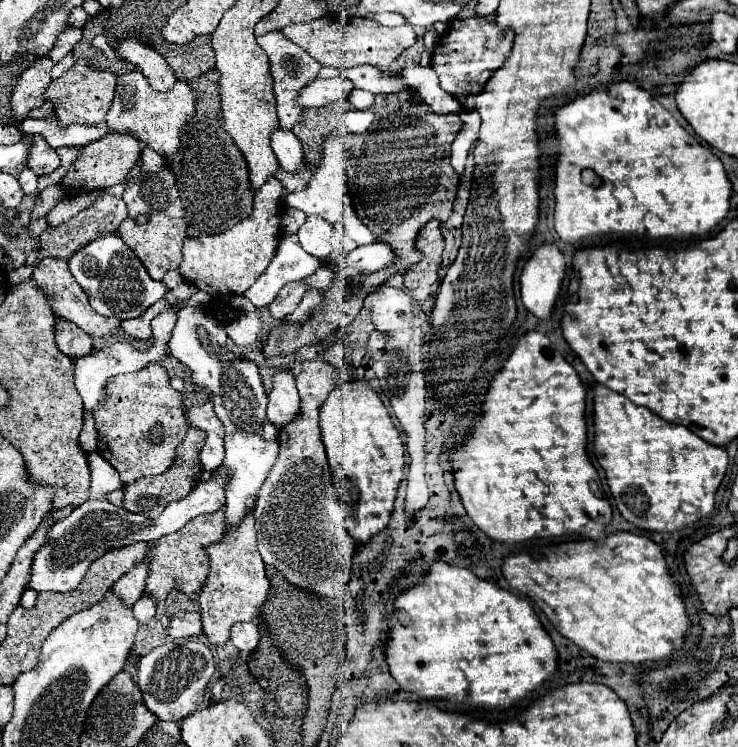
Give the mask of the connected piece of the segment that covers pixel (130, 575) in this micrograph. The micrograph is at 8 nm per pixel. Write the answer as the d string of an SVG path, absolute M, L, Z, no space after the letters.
M141 564L141 566L135 566L133 570L129 570L125 576L121 576L111 592L125 604L125 606L133 606L141 596L143 596L143 590L145 590L145 578L147 578L147 566Z

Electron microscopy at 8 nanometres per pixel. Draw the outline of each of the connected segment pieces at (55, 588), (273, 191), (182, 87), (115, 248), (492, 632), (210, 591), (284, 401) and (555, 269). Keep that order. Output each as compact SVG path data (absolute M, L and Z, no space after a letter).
M91 452L89 456L89 470L91 470L91 496L85 504L77 506L67 518L55 522L49 530L49 542L35 554L33 558L33 572L31 572L31 582L29 588L37 592L69 592L75 590L87 568L91 566L93 560L101 558L113 548L123 548L135 542L155 542L161 536L173 534L179 528L183 528L189 520L201 514L217 512L225 506L225 490L223 490L223 478L211 478L207 482L199 482L193 492L177 502L171 502L161 516L157 518L145 518L141 514L127 512L125 508L117 508L105 500L107 492L113 492L123 486L117 470L97 452Z
M269 178L261 190L255 194L255 206L253 214L237 226L215 234L215 236L199 236L199 238L187 238L183 244L183 262L179 266L179 272L185 276L187 282L195 284L199 290L211 294L211 302L207 312L229 312L229 296L231 294L243 294L249 286L255 284L255 280L265 272L265 266L269 266L277 246L279 246L279 212L281 204L277 204L281 198L285 198L285 190L277 178Z
M127 72L117 78L115 98L107 112L107 126L115 134L133 134L145 146L161 154L163 158L173 158L181 148L183 126L193 118L197 110L199 94L185 80L177 80L171 90L159 92L149 86L147 78L141 72Z
M105 234L89 242L89 246L73 254L73 258L69 260L69 270L89 296L89 302L95 312L121 320L141 316L153 302L161 300L171 290L163 282L157 282L147 274L145 266L139 262L133 250L125 246L119 234Z
M435 562L431 566L431 572L427 574L427 578L403 592L397 600L395 600L395 614L389 622L389 628L391 628L391 634L389 634L389 642L387 642L387 664L389 664L389 670L391 670L391 676L397 680L397 684L401 686L403 692L411 694L411 696L417 696L417 698L423 698L423 700L443 700L451 706L459 706L459 708L473 708L473 710L507 710L511 708L511 704L519 702L521 698L525 698L527 694L531 694L533 690L537 690L539 686L543 686L543 682L547 682L549 678L553 678L557 674L557 668L559 668L559 660L557 660L557 650L555 650L555 644L551 640L551 636L545 632L545 628L541 626L539 622L539 616L535 614L533 606L529 600L525 598L519 598L517 594L513 592L507 592L503 588L499 588L497 584L491 584L491 582L485 582L481 578L477 578L475 574L471 574L469 570L465 568L459 568L459 566L445 566L445 564L439 564Z
M249 514L237 530L227 532L223 540L211 544L207 552L211 558L209 574L207 574L205 588L199 594L203 628L211 644L223 646L229 640L229 628L237 622L251 622L259 614L259 608L267 600L267 592L269 592L265 564L257 552L253 516Z
M289 370L277 372L273 376L273 390L269 392L267 418L273 426L283 428L299 414L299 394L295 388L295 378Z
M545 244L533 252L521 272L521 300L525 308L541 320L549 320L565 278L565 258L555 244Z

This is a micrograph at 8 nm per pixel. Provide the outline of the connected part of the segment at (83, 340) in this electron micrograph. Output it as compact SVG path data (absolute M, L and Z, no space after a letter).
M57 318L55 322L55 342L69 358L81 358L93 350L91 338L77 324L63 318Z

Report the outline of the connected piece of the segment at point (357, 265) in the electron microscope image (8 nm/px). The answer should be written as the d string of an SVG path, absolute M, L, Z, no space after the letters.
M377 242L371 246L359 246L347 256L347 266L353 272L363 272L363 274L373 274L379 270L385 270L395 264L397 252L389 244Z

